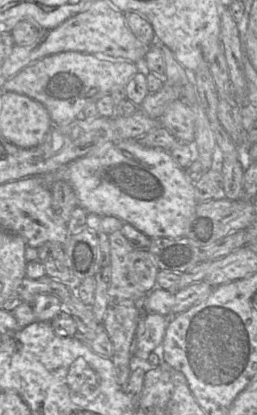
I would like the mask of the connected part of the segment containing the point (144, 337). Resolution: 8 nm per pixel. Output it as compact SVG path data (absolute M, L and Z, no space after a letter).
M146 313L139 321L131 344L132 355L146 361L153 350L162 345L168 318L159 313Z

